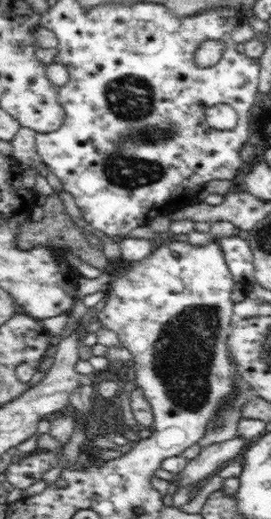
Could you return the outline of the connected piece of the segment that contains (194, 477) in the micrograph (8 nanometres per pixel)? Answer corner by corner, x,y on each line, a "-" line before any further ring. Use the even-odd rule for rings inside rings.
235,437
227,441
205,447
197,457
188,461
187,467
181,473
175,474
170,484
172,490
181,488
182,485
205,482
210,474
217,472
229,462
237,460
241,450
248,446
251,441
244,437

